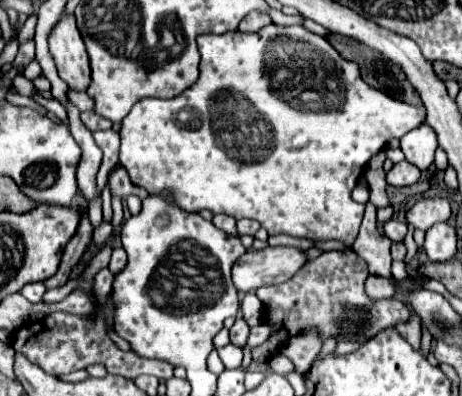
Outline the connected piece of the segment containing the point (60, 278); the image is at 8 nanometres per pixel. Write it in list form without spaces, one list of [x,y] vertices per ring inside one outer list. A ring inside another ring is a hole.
[[[81,193],[77,195],[77,203],[79,203],[79,211],[81,211],[81,223],[79,223],[79,227],[77,227],[77,233],[73,235],[73,239],[67,243],[67,247],[65,247],[65,251],[63,251],[61,265],[59,265],[57,273],[45,281],[47,289],[59,287],[59,285],[65,285],[65,283],[67,283],[67,279],[69,279],[71,273],[73,273],[73,267],[77,267],[77,263],[81,261],[81,257],[83,257],[87,245],[91,243],[93,225],[91,225],[91,221],[89,221],[87,201],[85,201],[85,197],[83,197]]]

